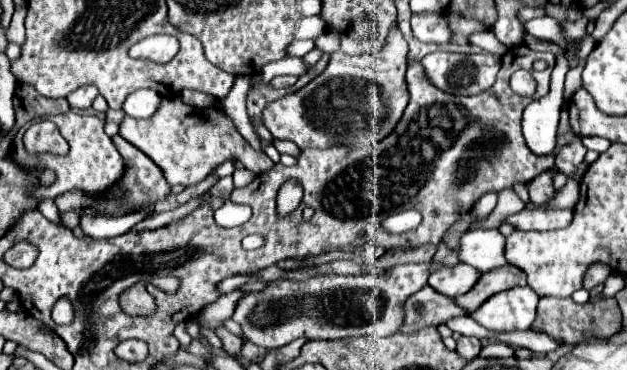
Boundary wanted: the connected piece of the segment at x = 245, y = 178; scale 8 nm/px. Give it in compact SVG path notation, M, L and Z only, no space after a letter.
M237 169L237 171L233 173L235 187L245 187L245 185L249 185L253 179L255 179L255 175L253 175L249 169Z

